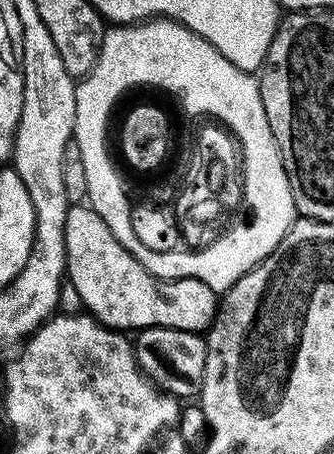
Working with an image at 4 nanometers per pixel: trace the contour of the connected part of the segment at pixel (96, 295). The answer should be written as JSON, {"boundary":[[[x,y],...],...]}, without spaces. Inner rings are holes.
{"boundary":[[[90,205],[68,206],[65,217],[66,278],[86,310],[114,331],[138,333],[148,327],[206,332],[219,311],[220,296],[200,279],[158,279],[117,237]]]}

